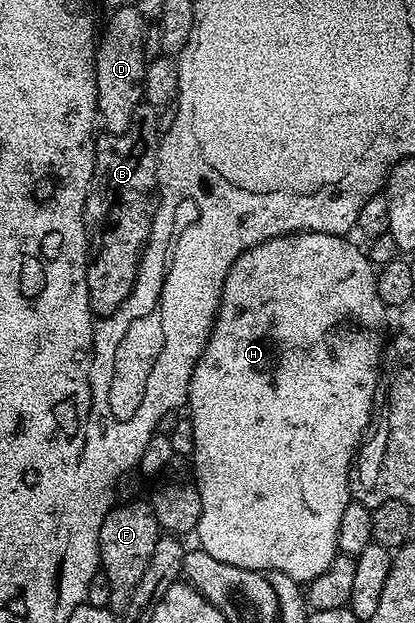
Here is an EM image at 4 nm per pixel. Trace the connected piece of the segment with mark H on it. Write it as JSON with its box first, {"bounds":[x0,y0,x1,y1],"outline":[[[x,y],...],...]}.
{"bounds":[188,231,388,585],"outline":[[[296,231],[293,235],[265,239],[252,250],[243,251],[226,274],[218,317],[192,373],[188,396],[188,417],[194,430],[192,474],[202,502],[196,532],[196,538],[202,542],[199,543],[201,550],[216,557],[216,561],[236,565],[245,571],[279,571],[295,579],[299,585],[305,585],[320,577],[320,573],[324,573],[324,569],[332,565],[334,556],[339,554],[336,529],[340,525],[340,516],[344,514],[344,509],[352,502],[352,464],[371,426],[372,416],[376,411],[376,396],[380,391],[380,364],[384,354],[382,322],[388,315],[388,309],[376,293],[378,277],[375,264],[370,262],[369,254],[363,248],[361,251],[348,240],[349,238],[341,235],[329,235],[319,231]]]}

